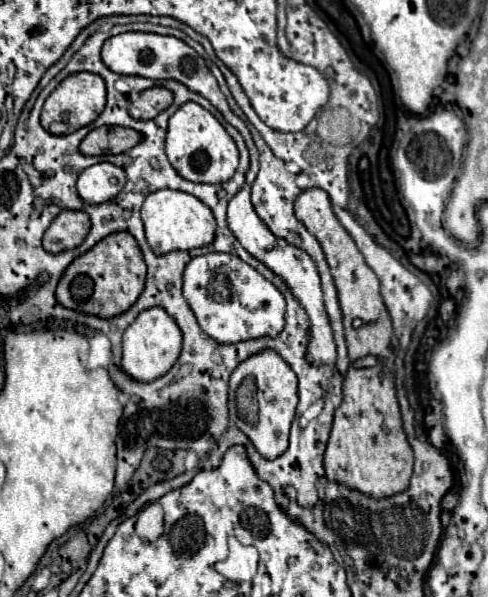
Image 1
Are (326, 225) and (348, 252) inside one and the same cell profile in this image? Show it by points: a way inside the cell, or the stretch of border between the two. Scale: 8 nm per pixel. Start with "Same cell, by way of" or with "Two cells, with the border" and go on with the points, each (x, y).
Same cell, by way of (342, 234)

